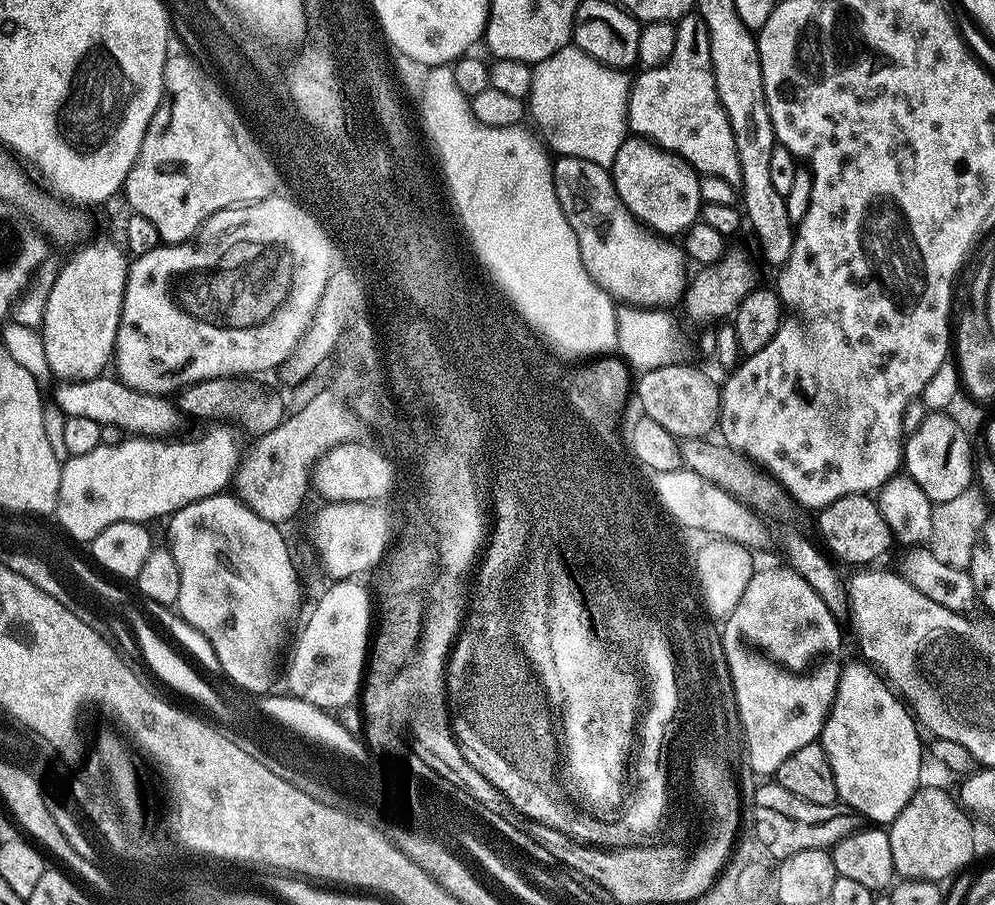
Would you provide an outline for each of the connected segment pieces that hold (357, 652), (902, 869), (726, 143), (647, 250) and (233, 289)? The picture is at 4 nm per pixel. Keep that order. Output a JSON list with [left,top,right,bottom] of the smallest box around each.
[[288,578,373,710],[887,787,977,882],[628,14,740,185],[552,155,686,310],[114,200,331,397]]

